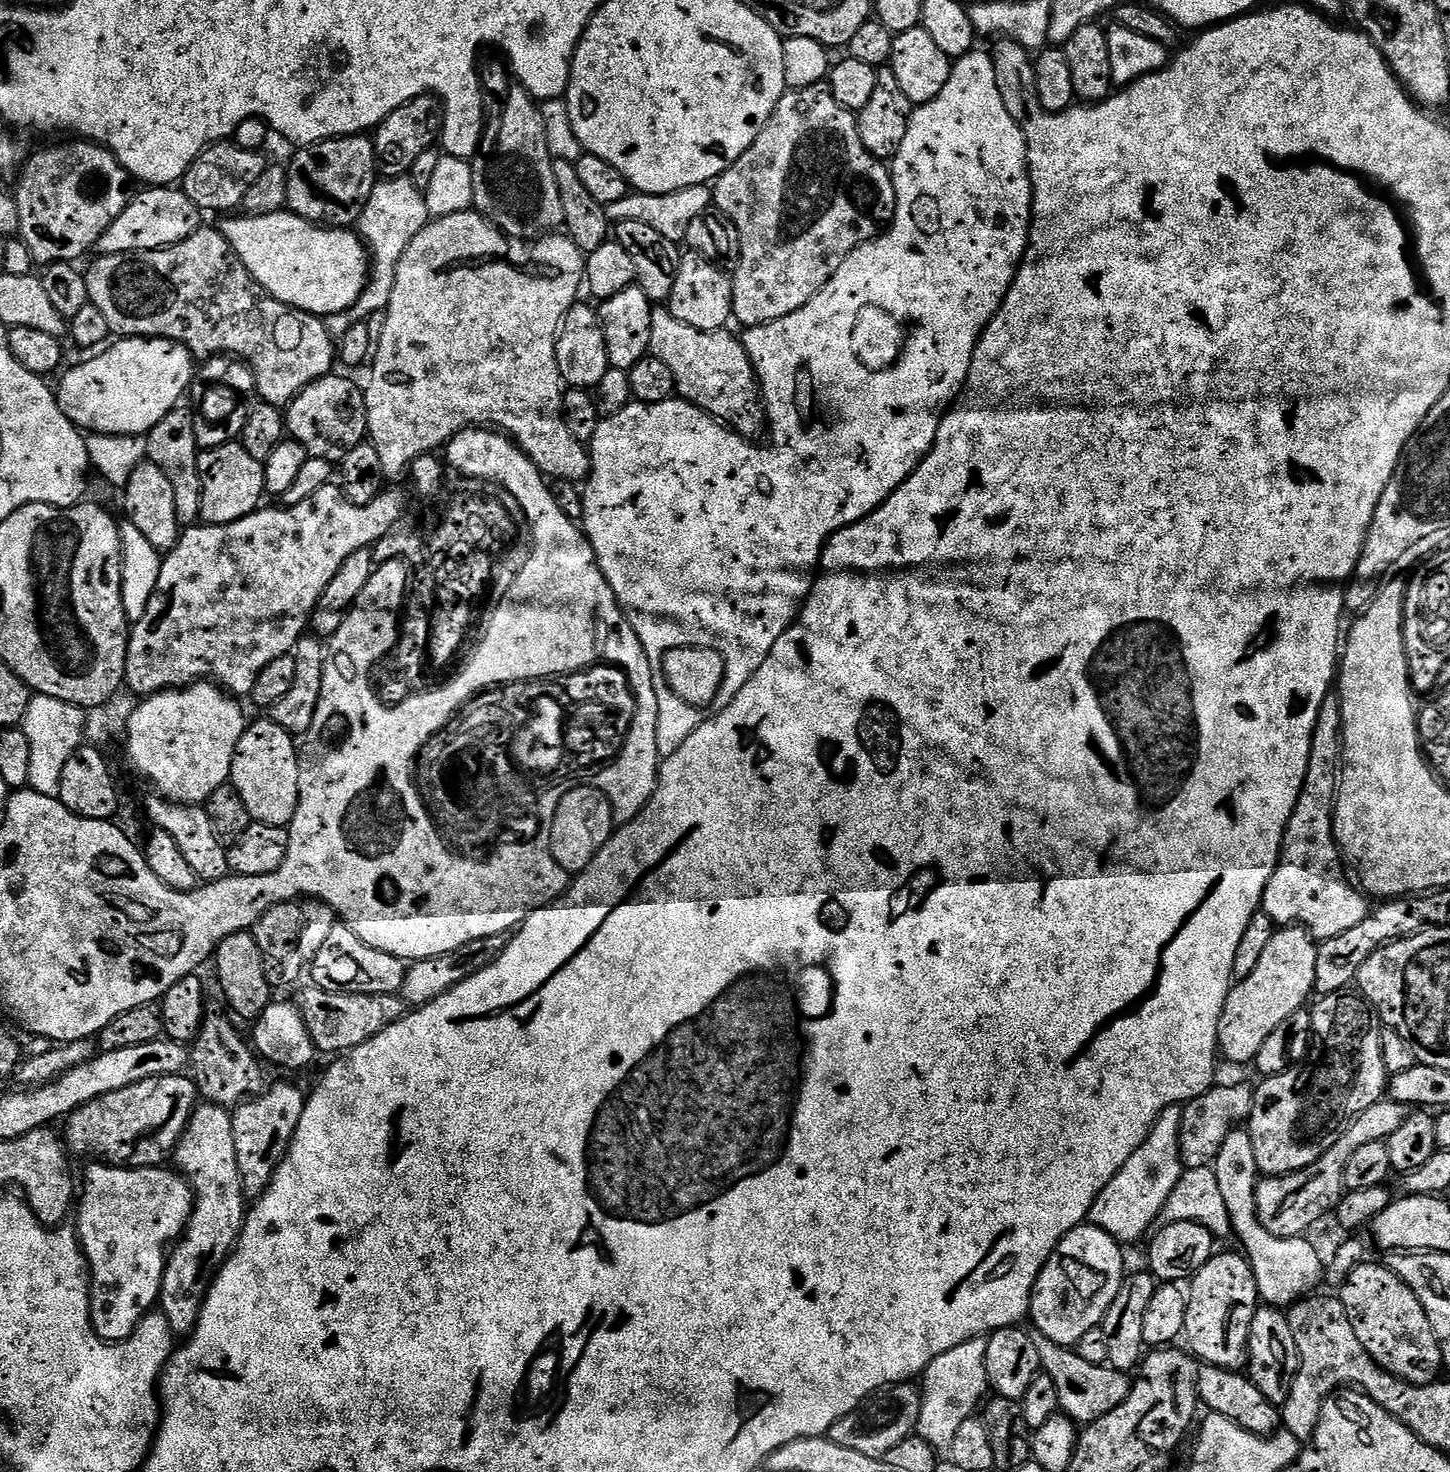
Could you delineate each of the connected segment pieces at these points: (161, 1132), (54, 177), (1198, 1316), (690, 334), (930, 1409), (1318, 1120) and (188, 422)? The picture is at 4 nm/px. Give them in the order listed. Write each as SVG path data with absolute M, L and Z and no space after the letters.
M187 1075L146 1078L146 1082L134 1082L134 1086L126 1086L126 1090L102 1094L102 1098L94 1098L94 1102L86 1102L86 1106L74 1110L63 1125L62 1136L75 1155L77 1152L80 1156L92 1156L88 1158L96 1162L118 1168L159 1168L167 1161L164 1160L167 1156L169 1159L175 1153L197 1103L195 1079Z
M83 138L75 141L77 144L60 144L57 148L48 148L45 152L36 152L23 165L24 177L20 180L20 188L18 187L18 199L20 201L20 218L22 221L22 238L26 242L26 246L30 246L32 257L36 259L37 265L47 266L49 264L63 264L65 262L79 261L79 256L84 256L89 251L95 249L98 238L102 238L102 234L110 226L110 222L114 222L114 218L118 218L118 214L122 214L122 210L126 210L126 206L134 195L134 181L132 175L122 166L122 162L118 162L118 158L109 148L103 144L89 142Z
M1223 1252L1212 1256L1187 1285L1183 1339L1188 1340L1187 1347L1197 1361L1238 1370L1247 1357L1250 1322L1260 1306L1260 1299L1247 1257L1238 1252Z
M656 306L652 309L650 352L666 362L670 374L674 374L675 395L679 399L702 409L713 421L731 428L733 432L745 438L756 438L752 436L766 428L760 382L744 349L743 339L730 333L728 330L694 330L694 326L678 322L667 307Z
M975 1336L973 1340L962 1342L954 1346L954 1350L946 1350L946 1354L934 1358L934 1362L930 1362L930 1366L922 1373L922 1381L924 1380L924 1384L922 1383L922 1414L918 1418L916 1430L923 1440L930 1442L930 1446L936 1448L937 1453L944 1454L951 1449L954 1437L958 1435L958 1430L962 1427L962 1422L973 1419L975 1412L972 1411L976 1407L976 1411L981 1407L985 1399L984 1392L989 1391L986 1378L987 1345L988 1341L984 1336Z
M1343 991L1335 996L1322 996L1311 1005L1312 1035L1305 1064L1293 1063L1282 1074L1261 1079L1261 1084L1255 1085L1252 1113L1248 1115L1246 1127L1254 1142L1258 1170L1265 1177L1300 1172L1306 1166L1318 1162L1318 1158L1322 1158L1322 1154L1326 1154L1326 1150L1338 1142L1345 1128L1358 1118L1358 1114L1362 1114L1362 1110L1370 1110L1370 1106L1385 1099L1390 1077L1382 1062L1377 1017L1363 996L1348 995L1347 991Z
M177 406L151 432L148 438L148 460L170 478L174 486L174 504L178 506L178 522L181 526L192 526L200 520L202 510L202 482L200 481L200 454L202 449L196 445L194 415L184 406Z

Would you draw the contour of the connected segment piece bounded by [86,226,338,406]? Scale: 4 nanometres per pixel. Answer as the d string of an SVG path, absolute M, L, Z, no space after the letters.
M201 226L194 235L186 238L181 244L175 244L169 248L160 248L156 252L131 252L130 254L114 254L113 256L97 255L95 259L96 261L89 268L86 268L88 299L91 304L98 306L98 310L102 310L102 314L106 314L106 322L110 322L113 333L119 334L121 337L160 337L162 339L174 340L188 347L195 359L200 362L211 360L213 356L239 358L252 367L252 373L256 379L256 394L263 403L277 406L291 404L292 399L297 394L302 390L306 390L306 386L310 386L315 380L321 380L323 376L329 375L333 371L332 363L334 365L337 363L338 344L332 333L329 332L327 323L321 317L313 316L311 312L303 312L297 308L291 308L280 300L275 300L252 277L250 270L246 270L242 258L238 258L238 254L232 249L230 242L219 227L208 228L208 226Z

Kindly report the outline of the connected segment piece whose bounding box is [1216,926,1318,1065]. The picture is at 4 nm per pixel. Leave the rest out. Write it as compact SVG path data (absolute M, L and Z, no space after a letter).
M1295 926L1281 927L1274 938L1270 938L1254 974L1245 980L1236 980L1228 991L1226 1006L1218 1022L1216 1043L1223 1059L1225 1056L1232 1064L1251 1065L1270 1033L1313 999L1317 947L1317 941L1308 935L1307 930Z

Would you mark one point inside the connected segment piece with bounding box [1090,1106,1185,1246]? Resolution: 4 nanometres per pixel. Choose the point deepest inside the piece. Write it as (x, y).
(1133, 1199)

